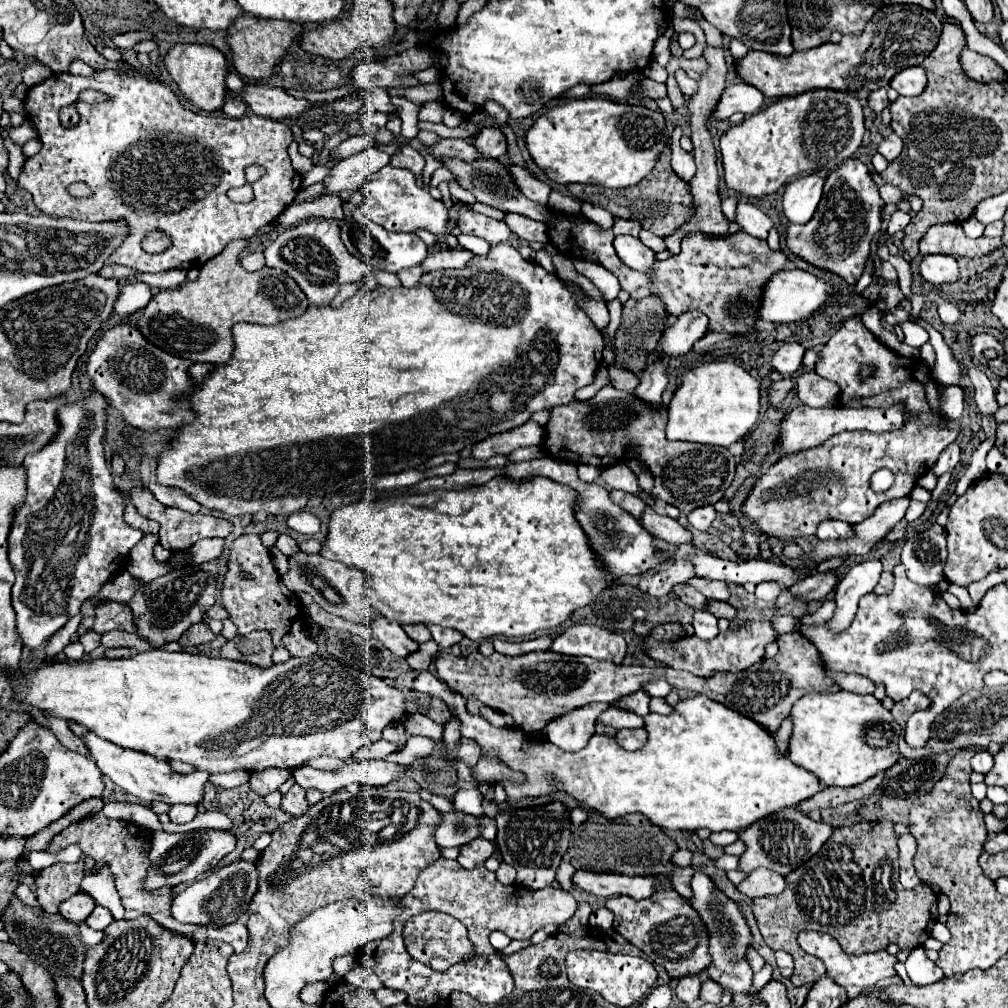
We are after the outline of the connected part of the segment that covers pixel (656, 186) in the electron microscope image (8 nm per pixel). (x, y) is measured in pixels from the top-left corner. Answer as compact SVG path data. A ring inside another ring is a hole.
M666 146L664 152L660 154L656 166L652 168L652 172L636 186L626 188L626 190L606 190L602 186L580 186L580 184L572 184L568 186L568 190L586 202L592 202L596 206L606 208L612 216L620 216L620 218L632 218L642 222L644 230L654 232L660 238L672 236L684 222L688 222L694 214L692 208L692 194L690 194L690 186L688 182L684 182L670 166L670 148Z

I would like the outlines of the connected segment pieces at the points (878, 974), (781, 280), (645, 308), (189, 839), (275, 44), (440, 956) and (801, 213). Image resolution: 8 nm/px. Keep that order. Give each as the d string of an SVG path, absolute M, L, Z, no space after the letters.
M812 930L800 932L798 944L800 944L800 948L802 948L804 952L814 954L814 956L818 956L818 958L824 962L826 972L828 972L840 986L846 988L850 1000L856 998L856 996L860 994L860 990L870 990L874 984L896 976L896 972L894 972L896 956L890 956L886 950L878 950L878 952L872 952L872 954L860 954L860 956L848 956L846 952L842 952L840 944L838 944L832 936L824 934L824 932L812 932Z
M786 268L776 272L764 286L762 286L762 296L760 296L760 306L758 306L758 318L776 322L776 324L788 324L796 320L804 320L810 314L814 314L820 306L824 306L830 298L834 298L834 290L824 280L814 278L814 274L808 274L798 268Z
M646 296L642 300L628 300L622 306L622 322L620 328L616 332L616 356L618 356L618 364L626 370L638 372L642 368L646 368L648 360L654 356L656 346L660 342L660 336L668 324L668 312L664 302L658 296Z
M198 830L198 832L182 832L182 834L168 834L168 832L154 832L152 834L152 848L150 848L150 868L144 878L144 890L154 892L164 886L178 886L182 882L194 882L234 850L236 838L232 832L224 830Z
M244 14L236 18L230 28L226 30L226 42L232 50L232 66L238 74L250 80L264 80L272 74L274 66L280 62L280 56L288 50L288 46L300 36L302 28L296 22L284 22L284 20L264 20L256 18L252 14Z
M422 912L418 916L408 918L404 924L402 938L404 938L408 954L414 960L424 962L426 966L430 966L436 972L446 972L450 966L460 964L460 962L468 962L474 956L474 944L470 942L464 924L460 924L456 918L452 918L448 914Z
M808 174L786 186L782 206L784 206L784 214L790 222L806 224L812 218L820 198L822 198L824 180L826 178L822 178L818 174Z

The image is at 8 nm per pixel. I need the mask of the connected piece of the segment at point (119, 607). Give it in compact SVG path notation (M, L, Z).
M104 602L96 608L96 620L94 628L100 634L106 634L110 630L124 630L124 632L134 632L136 626L132 624L132 612L124 608L124 604L118 602Z

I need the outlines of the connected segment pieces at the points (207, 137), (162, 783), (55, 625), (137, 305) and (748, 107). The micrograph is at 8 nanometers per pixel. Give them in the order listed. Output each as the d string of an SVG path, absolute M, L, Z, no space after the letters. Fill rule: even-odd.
M128 64L124 72L96 70L94 76L74 76L70 72L52 74L44 82L32 86L26 92L24 102L30 124L34 124L42 148L38 154L26 158L18 186L32 194L34 204L48 216L78 218L88 222L126 222L128 236L110 254L112 264L128 266L136 272L164 272L172 268L200 268L212 256L234 238L250 238L264 224L272 224L282 210L296 198L300 190L300 174L292 168L288 158L288 144L292 142L292 130L284 122L276 122L262 116L208 116L196 114L180 104L170 88L158 80L146 80L144 70ZM98 90L108 96L106 102L88 104L80 100L80 92ZM68 104L78 104L80 124L76 128L62 128L58 110ZM258 164L266 174L252 184L254 200L248 204L232 204L226 196L230 188L244 186L244 168ZM72 182L84 182L92 190L88 198L72 198L68 186ZM150 230L164 230L172 238L172 248L162 254L146 254L140 246L144 234Z
M86 732L82 738L90 750L90 756L98 764L100 772L104 776L108 776L114 784L118 784L124 792L130 792L144 802L158 800L158 802L166 802L170 806L172 804L200 804L202 802L204 784L208 782L208 776L210 776L208 772L196 770L190 774L178 774L170 768L170 764L166 760L158 760L154 756L148 756L146 752L136 752L136 750L116 746L112 742L98 738L92 732Z
M90 392L72 404L64 404L56 414L58 432L56 436L38 452L26 456L24 466L28 472L28 494L22 508L14 516L14 524L8 538L8 556L16 574L12 586L12 604L18 616L18 632L28 648L42 646L54 632L58 632L74 614L86 598L100 592L118 570L118 566L128 558L132 546L140 542L144 533L124 522L124 500L118 496L112 474L108 470L102 436L106 430L106 408L108 400L100 392Z
M130 282L120 290L120 294L114 302L114 314L112 316L120 318L120 322L124 322L134 312L144 308L150 300L152 300L150 286L146 286L144 282Z
M736 80L732 84L726 84L724 94L720 96L720 100L718 100L718 104L710 116L718 122L728 120L734 112L742 112L748 116L748 114L758 112L762 108L764 100L766 98L762 96L762 92L758 88Z

